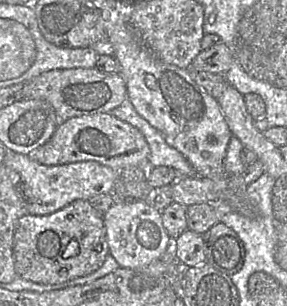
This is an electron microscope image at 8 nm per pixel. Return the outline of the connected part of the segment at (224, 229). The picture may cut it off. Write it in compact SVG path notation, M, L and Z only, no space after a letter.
M218 222L202 236L207 264L227 276L232 276L242 268L244 246L231 228Z

